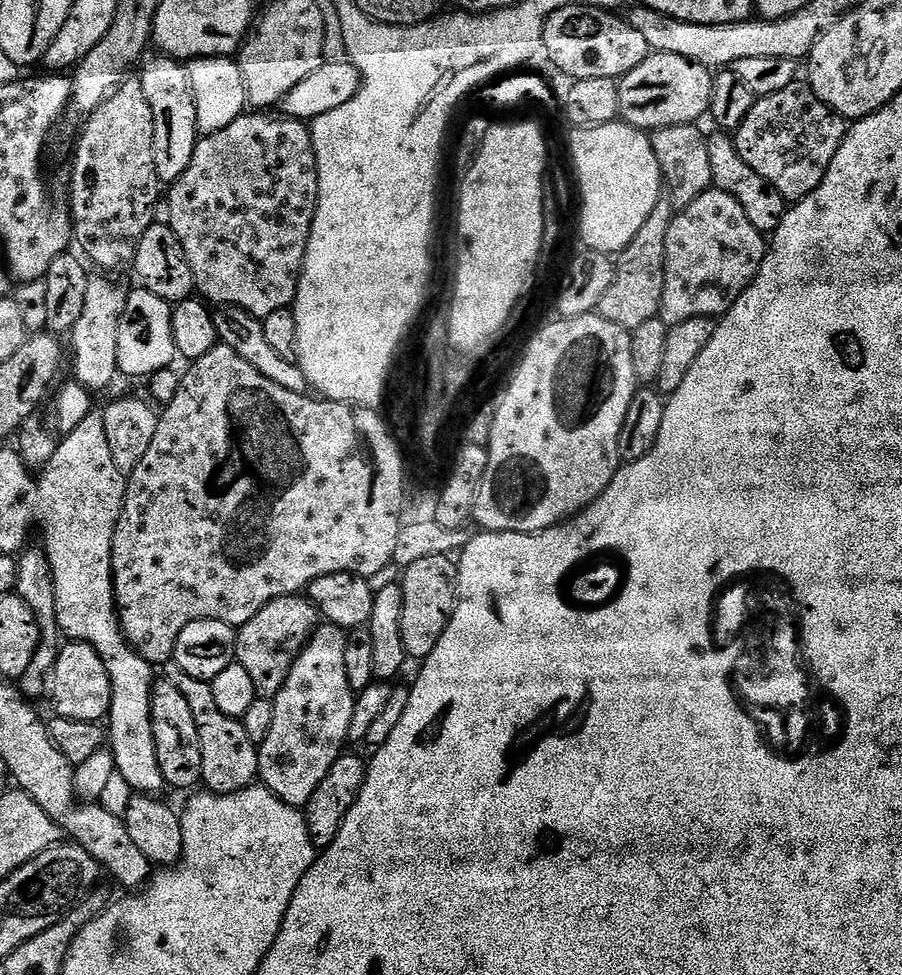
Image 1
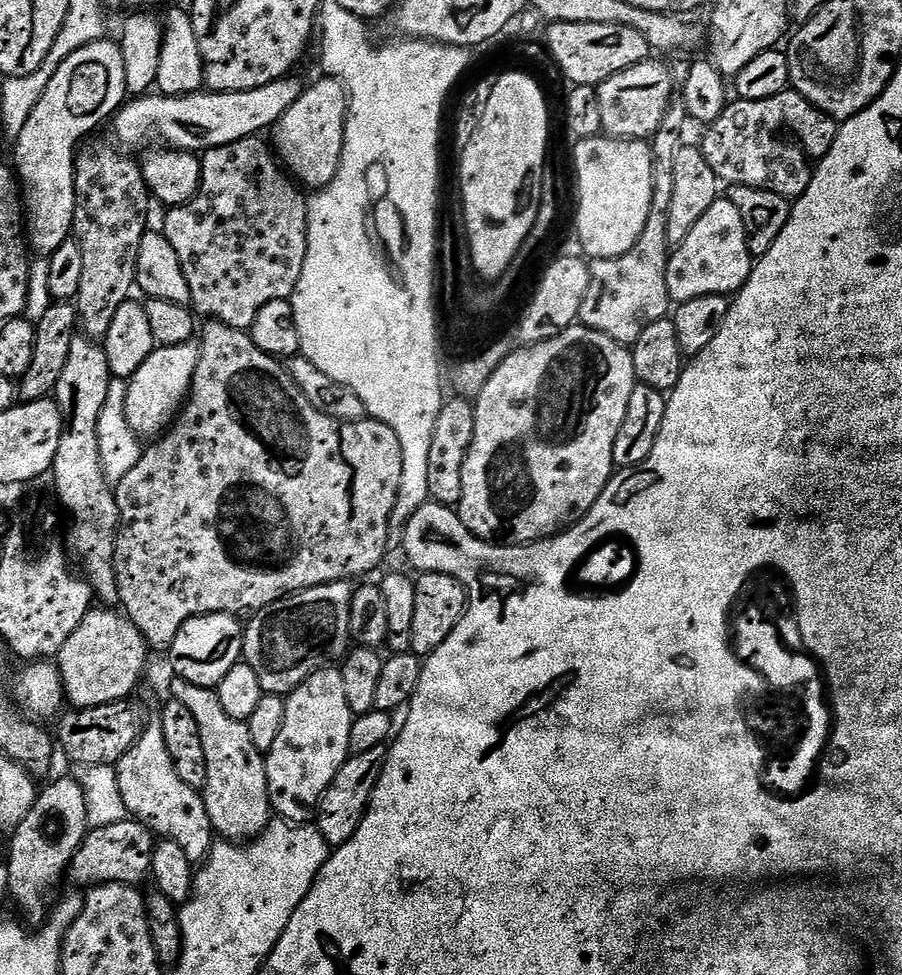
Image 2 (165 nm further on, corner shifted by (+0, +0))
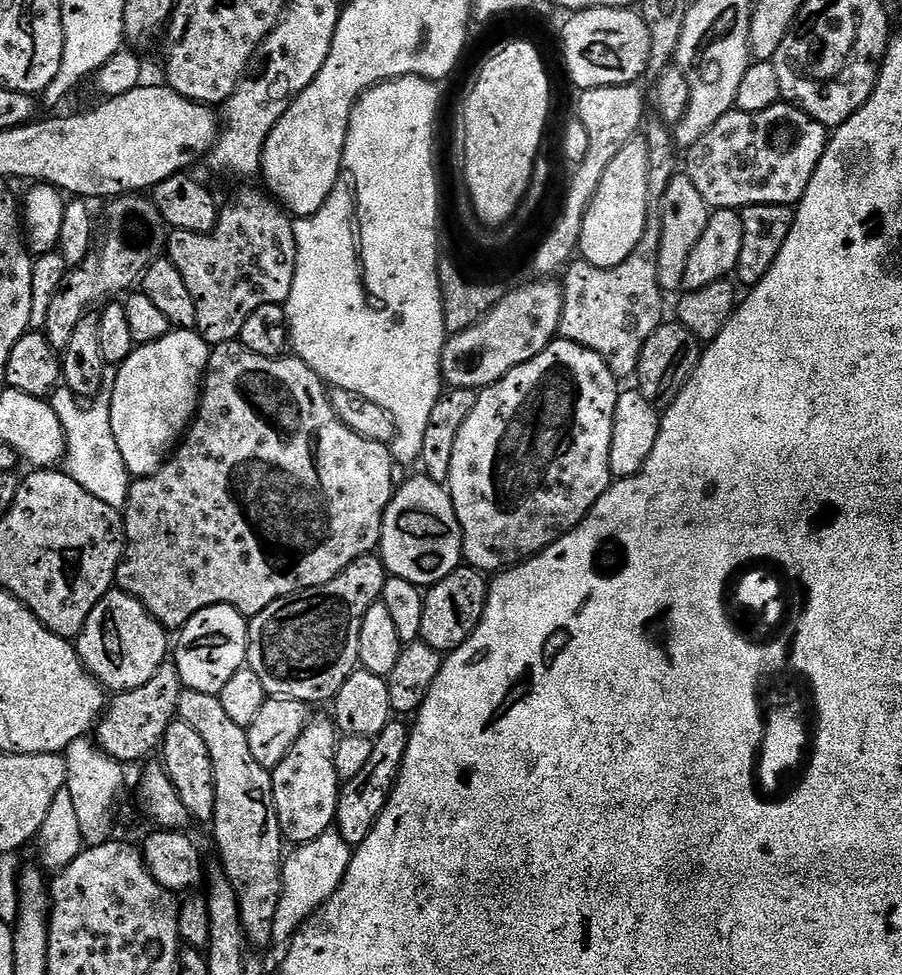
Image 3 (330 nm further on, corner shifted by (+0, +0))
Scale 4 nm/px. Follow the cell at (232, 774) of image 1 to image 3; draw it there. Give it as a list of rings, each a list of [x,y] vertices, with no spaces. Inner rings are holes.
[[[185,688],[178,698],[178,716],[186,722],[186,726],[194,726],[202,742],[206,742],[206,750],[210,750],[210,762],[214,762],[214,786],[216,787],[216,805],[210,821],[210,827],[216,831],[216,848],[220,851],[219,863],[234,886],[238,898],[238,910],[244,927],[244,938],[249,945],[264,948],[273,943],[272,931],[276,921],[276,911],[280,895],[284,889],[284,869],[282,867],[286,855],[286,841],[280,835],[280,823],[274,806],[274,790],[272,789],[272,773],[267,768],[258,766],[254,754],[250,750],[248,730],[238,726],[226,714],[219,696],[202,694],[198,690]]]

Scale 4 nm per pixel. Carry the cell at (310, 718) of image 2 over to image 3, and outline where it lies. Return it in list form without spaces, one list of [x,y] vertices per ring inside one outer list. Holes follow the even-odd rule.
[[[327,715],[325,716],[320,716],[317,720],[316,717],[309,719],[298,742],[290,746],[290,754],[286,754],[286,758],[282,758],[282,762],[278,762],[278,766],[271,769],[274,806],[280,823],[280,835],[292,846],[314,842],[318,834],[326,834],[326,830],[336,823],[336,807],[342,787],[338,770],[334,770],[334,750],[338,739],[338,729],[335,723]]]

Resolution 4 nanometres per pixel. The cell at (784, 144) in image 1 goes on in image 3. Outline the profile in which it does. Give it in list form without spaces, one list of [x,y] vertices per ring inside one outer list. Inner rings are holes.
[[[781,102],[770,106],[761,112],[741,112],[733,110],[726,113],[694,146],[687,149],[688,168],[686,175],[690,182],[694,182],[694,187],[698,189],[698,194],[706,198],[709,209],[734,208],[743,210],[750,206],[762,206],[763,204],[787,204],[795,206],[806,194],[806,186],[810,186],[810,178],[814,178],[814,170],[818,170],[818,162],[822,162],[822,154],[828,149],[830,139],[829,129],[819,124],[817,120],[800,111],[795,104]],[[783,120],[788,120],[790,127],[796,131],[796,137],[789,144],[779,144],[776,140],[771,140],[772,127],[780,124]]]

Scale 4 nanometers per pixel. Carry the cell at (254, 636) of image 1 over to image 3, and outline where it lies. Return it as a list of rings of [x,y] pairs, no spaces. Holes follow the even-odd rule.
[[[379,555],[359,556],[330,582],[286,598],[278,598],[278,602],[270,602],[266,610],[248,620],[246,664],[254,670],[254,674],[258,674],[258,678],[262,678],[262,686],[269,697],[300,700],[309,706],[320,704],[323,700],[335,701],[338,690],[342,690],[342,682],[346,682],[346,678],[350,678],[359,665],[358,634],[362,631],[362,618],[366,618],[366,610],[380,600],[389,575]]]

